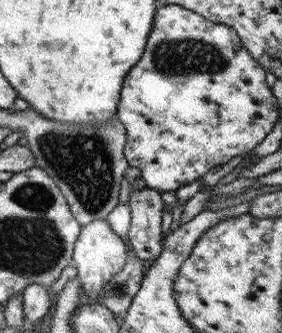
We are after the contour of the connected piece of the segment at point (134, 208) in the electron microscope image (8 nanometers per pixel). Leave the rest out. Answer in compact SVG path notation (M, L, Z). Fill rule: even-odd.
M144 186L142 190L132 190L127 202L131 212L131 223L127 234L136 257L146 266L156 264L163 254L162 214L165 204L162 203L159 190Z

